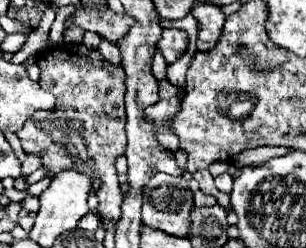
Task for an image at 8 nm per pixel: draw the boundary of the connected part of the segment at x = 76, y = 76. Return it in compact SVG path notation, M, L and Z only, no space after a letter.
M56 44L38 54L36 64L40 66L40 86L50 90L56 96L56 110L54 112L36 112L32 120L24 124L24 128L16 134L22 142L24 152L42 156L42 164L48 166L54 174L64 168L78 168L94 178L102 180L98 190L98 214L104 228L114 228L116 220L120 220L120 204L122 204L122 190L118 182L118 174L114 170L114 162L118 156L124 154L126 148L126 108L124 108L124 70L120 66L108 64L98 50L90 50L82 44Z

